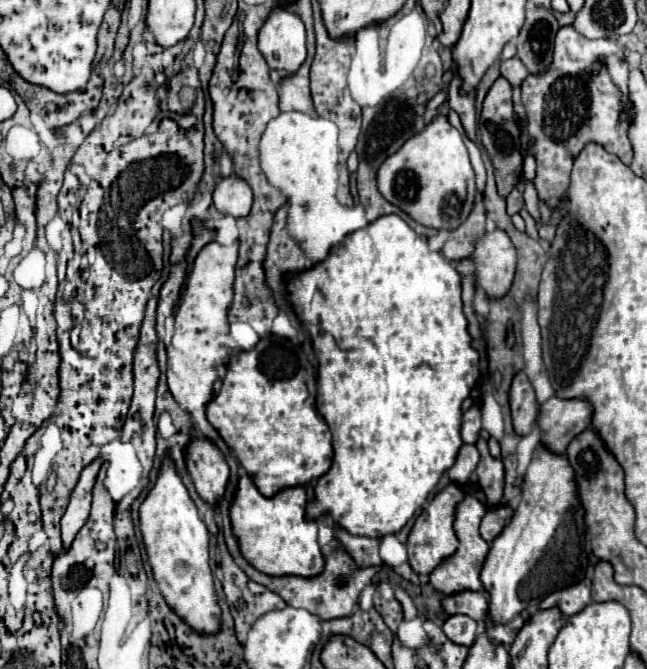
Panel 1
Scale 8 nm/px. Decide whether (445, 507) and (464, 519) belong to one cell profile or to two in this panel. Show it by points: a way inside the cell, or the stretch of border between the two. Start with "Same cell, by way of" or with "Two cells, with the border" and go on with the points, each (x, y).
Two cells, with the border (449, 556), (456, 553), (459, 547), (459, 540), (457, 540), (457, 535), (453, 530), (453, 522), (455, 521), (457, 504), (463, 500), (467, 493)

